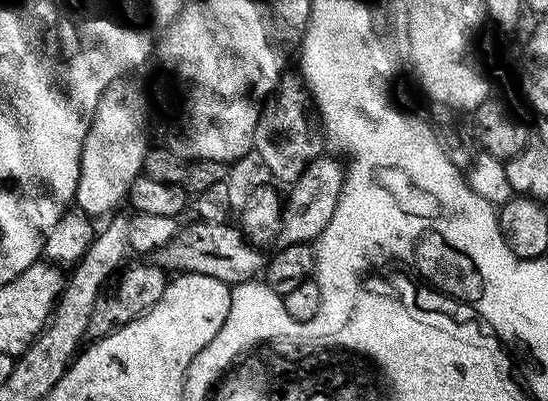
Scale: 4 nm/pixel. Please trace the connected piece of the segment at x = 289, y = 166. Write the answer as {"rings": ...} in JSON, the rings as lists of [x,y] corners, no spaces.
{"rings":[[[288,70],[280,77],[271,96],[260,109],[252,147],[255,155],[260,155],[261,162],[268,167],[273,181],[281,180],[284,186],[291,186],[303,174],[306,166],[310,166],[310,162],[317,160],[325,151],[326,144],[322,139],[321,128],[312,92],[303,75],[299,71]]]}

